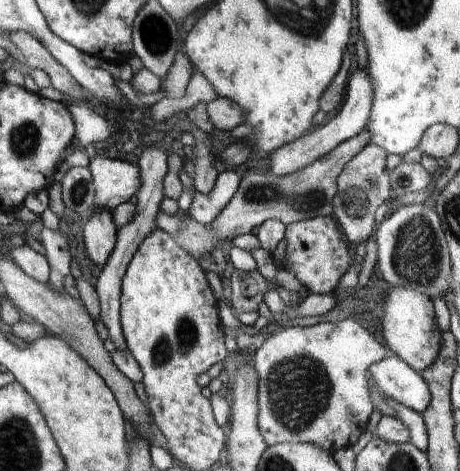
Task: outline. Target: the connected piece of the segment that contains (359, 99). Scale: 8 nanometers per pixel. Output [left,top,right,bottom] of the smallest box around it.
[269,69,375,178]

